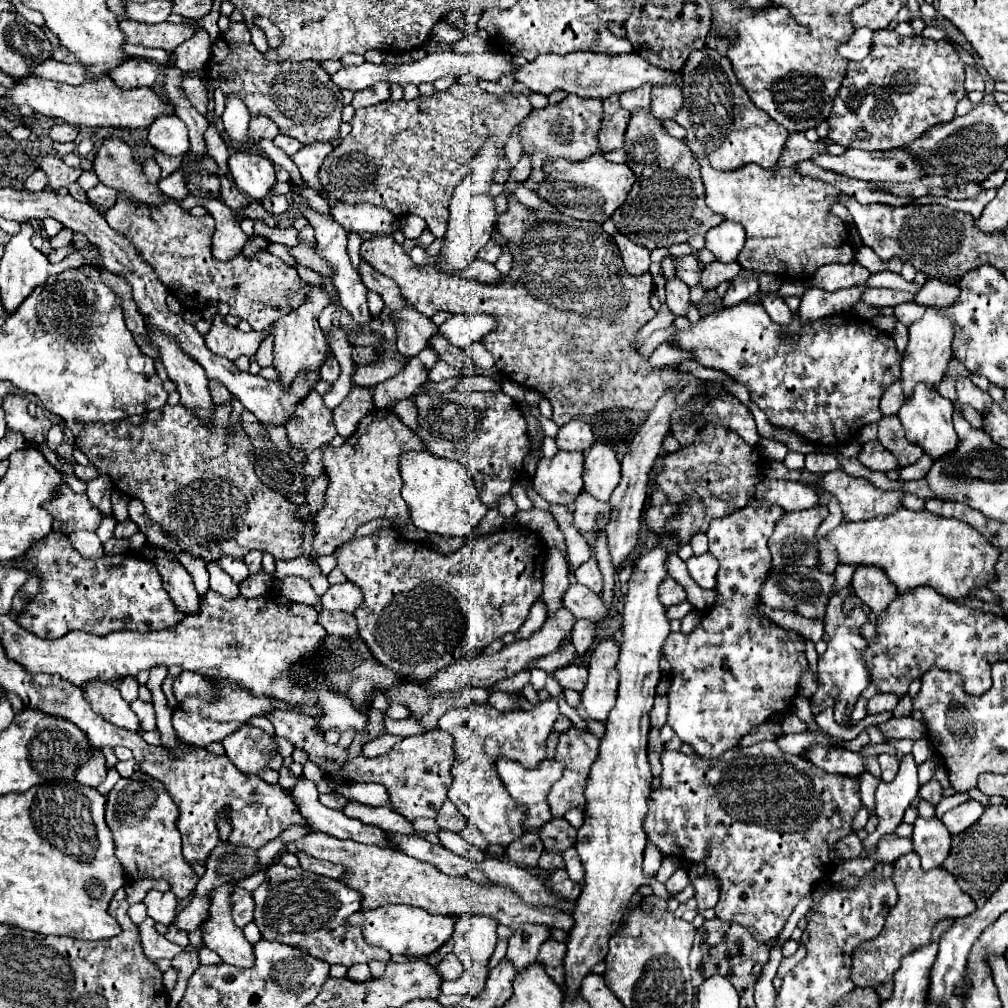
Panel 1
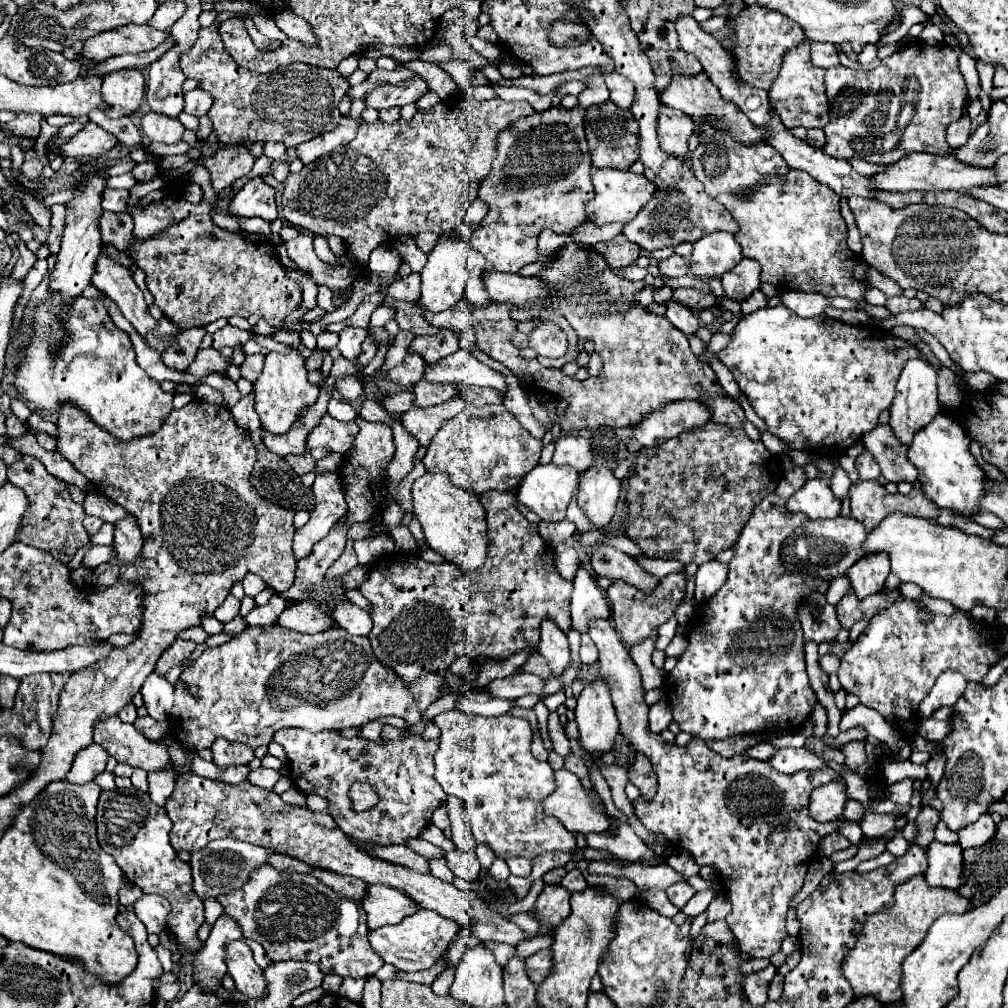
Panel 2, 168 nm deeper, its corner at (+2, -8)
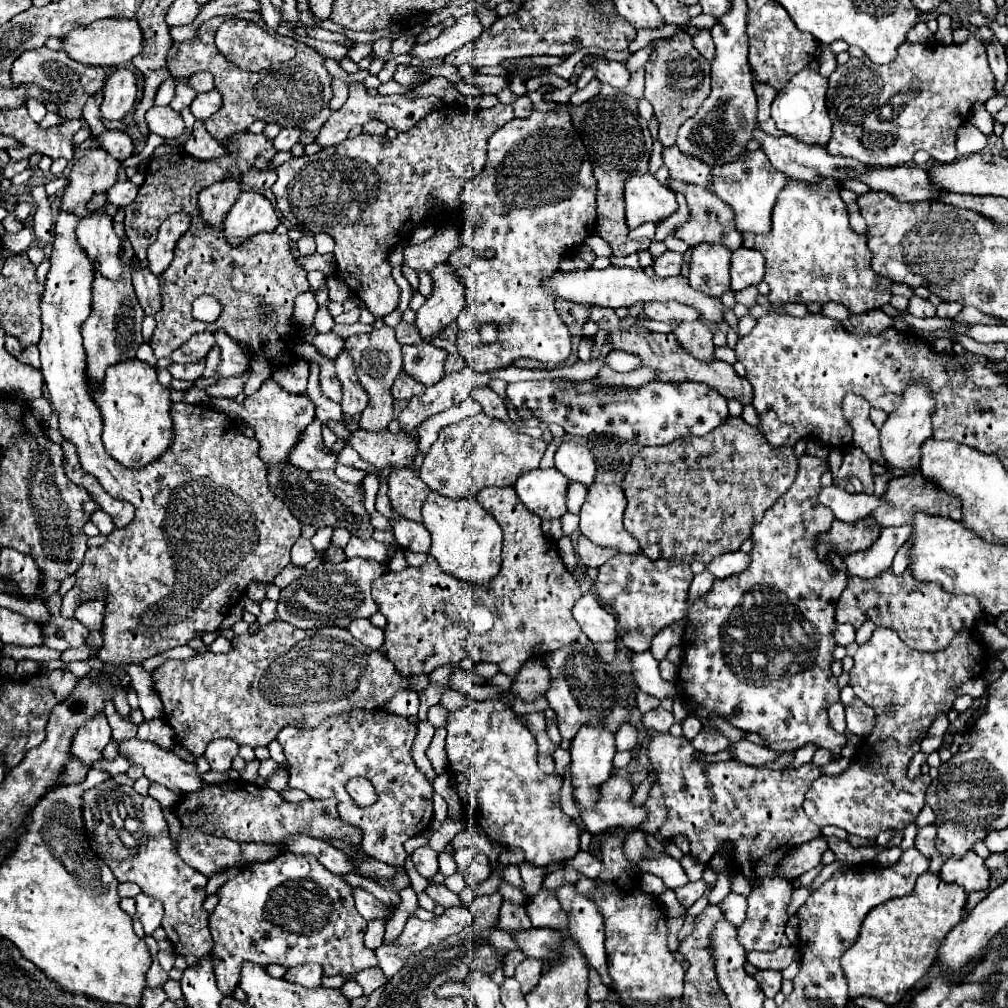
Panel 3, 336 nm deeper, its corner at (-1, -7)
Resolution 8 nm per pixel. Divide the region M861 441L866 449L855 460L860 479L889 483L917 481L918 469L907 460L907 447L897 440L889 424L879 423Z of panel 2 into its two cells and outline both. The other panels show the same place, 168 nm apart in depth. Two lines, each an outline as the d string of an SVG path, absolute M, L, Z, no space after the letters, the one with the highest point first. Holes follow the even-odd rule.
M879 423L861 441L878 463L884 482L917 481L918 469L907 460L907 447L897 440L889 424Z
M867 449L856 458L855 468L860 479L864 480L882 480L881 470L874 456Z

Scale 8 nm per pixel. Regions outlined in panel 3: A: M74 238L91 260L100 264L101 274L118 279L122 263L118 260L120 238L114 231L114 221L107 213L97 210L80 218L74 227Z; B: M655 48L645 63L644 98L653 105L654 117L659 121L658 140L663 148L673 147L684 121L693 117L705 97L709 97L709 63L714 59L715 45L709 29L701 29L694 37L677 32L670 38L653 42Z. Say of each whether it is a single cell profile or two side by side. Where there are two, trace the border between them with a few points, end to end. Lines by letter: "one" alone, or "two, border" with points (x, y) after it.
A: one
B: two, border (692, 37), (692, 45), (708, 61)

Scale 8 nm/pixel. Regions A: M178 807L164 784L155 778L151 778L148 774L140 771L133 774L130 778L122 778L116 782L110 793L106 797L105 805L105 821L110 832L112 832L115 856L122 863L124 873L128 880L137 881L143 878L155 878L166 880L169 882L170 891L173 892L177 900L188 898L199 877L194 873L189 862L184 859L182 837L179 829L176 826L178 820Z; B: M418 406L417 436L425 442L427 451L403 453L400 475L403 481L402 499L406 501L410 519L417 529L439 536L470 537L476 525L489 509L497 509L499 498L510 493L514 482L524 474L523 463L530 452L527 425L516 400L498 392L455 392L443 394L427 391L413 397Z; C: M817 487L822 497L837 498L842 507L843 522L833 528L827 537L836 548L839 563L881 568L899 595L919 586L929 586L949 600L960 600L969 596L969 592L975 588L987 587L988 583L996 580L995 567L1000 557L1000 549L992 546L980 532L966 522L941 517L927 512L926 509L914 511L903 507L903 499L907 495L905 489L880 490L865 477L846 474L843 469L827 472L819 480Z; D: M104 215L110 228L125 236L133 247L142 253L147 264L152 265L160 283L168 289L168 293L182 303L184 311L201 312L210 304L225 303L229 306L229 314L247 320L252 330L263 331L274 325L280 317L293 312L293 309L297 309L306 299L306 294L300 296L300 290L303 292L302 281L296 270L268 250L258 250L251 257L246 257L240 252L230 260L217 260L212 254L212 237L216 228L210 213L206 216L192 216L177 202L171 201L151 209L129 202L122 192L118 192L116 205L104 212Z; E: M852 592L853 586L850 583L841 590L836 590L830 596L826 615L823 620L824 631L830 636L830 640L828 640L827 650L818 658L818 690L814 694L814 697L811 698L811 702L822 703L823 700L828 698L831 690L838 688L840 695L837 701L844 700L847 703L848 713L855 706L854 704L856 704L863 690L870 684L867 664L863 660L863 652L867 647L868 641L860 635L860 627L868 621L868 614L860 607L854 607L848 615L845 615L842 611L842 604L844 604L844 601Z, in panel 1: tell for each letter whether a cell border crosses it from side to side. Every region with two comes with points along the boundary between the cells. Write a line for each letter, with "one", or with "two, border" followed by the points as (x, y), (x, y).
A: one
B: two, border (427, 451), (436, 456), (459, 461), (465, 467), (481, 501), (489, 508)
C: two, border (902, 507), (887, 514), (876, 515), (867, 520), (843, 521)
D: one
E: one

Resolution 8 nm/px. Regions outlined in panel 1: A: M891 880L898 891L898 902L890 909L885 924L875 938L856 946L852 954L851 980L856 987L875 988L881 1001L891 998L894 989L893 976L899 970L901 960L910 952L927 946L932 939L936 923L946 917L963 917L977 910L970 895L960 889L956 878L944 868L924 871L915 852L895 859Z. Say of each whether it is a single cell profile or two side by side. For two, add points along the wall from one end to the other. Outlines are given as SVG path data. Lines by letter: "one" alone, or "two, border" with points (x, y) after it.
A: one

